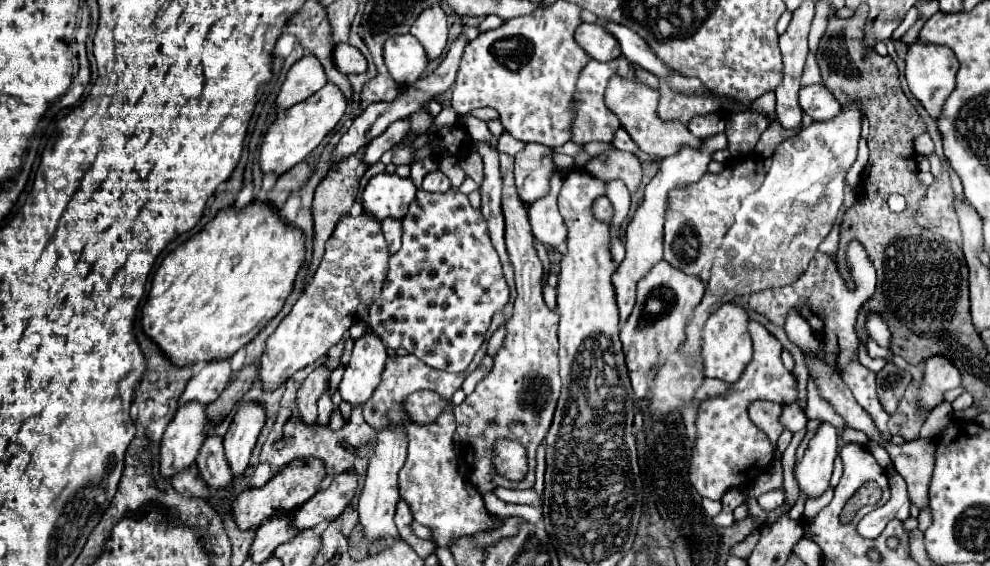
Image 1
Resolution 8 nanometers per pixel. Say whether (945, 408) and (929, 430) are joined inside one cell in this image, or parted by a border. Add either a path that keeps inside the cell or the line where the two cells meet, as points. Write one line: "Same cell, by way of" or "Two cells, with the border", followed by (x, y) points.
Same cell, by way of (937, 419)

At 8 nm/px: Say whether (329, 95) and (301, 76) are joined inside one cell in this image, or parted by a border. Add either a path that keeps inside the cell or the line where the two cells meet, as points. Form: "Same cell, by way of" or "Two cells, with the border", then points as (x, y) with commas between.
Two cells, with the border (282, 112), (290, 109), (293, 105), (297, 105), (297, 103), (302, 103), (317, 91), (320, 91), (328, 82)

